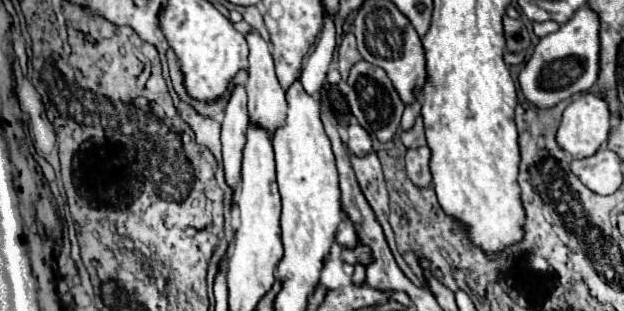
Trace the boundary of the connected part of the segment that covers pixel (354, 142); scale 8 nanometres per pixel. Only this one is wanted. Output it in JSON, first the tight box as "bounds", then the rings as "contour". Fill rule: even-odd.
{"bounds":[347,123,371,157],"contour":[[[359,123],[349,125],[347,147],[349,147],[355,155],[359,155],[359,157],[363,157],[363,155],[369,153],[369,149],[371,149],[371,137],[369,137],[369,133],[367,133]]]}

